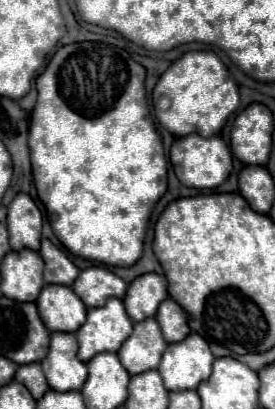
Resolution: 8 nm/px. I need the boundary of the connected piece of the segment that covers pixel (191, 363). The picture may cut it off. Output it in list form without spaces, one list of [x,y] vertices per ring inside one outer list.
[[[190,333],[188,339],[166,347],[160,361],[160,375],[168,391],[196,389],[208,379],[214,355],[204,337]]]

